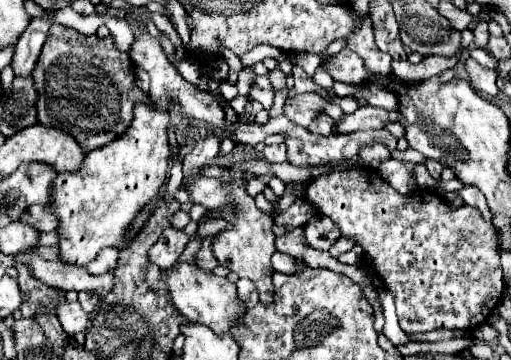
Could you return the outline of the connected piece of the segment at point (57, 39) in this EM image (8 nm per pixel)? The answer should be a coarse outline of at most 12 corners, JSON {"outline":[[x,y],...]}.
{"outline":[[51,27],[39,123],[85,153],[123,135],[133,63],[111,37]]}

